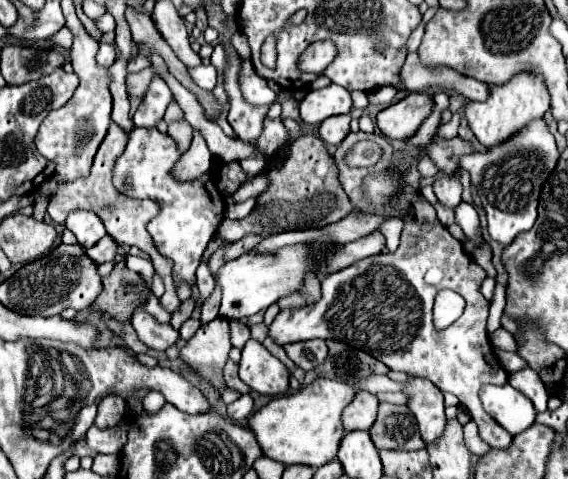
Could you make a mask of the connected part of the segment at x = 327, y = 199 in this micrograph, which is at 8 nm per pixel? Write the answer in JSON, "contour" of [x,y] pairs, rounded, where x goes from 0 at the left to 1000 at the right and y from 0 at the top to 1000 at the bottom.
{"contour":[[[555,282],[523,286],[502,315],[498,344],[491,353],[474,353],[474,370],[477,386],[467,403],[456,407],[445,445],[424,461],[393,457],[382,482],[386,495],[393,495],[396,503],[421,503],[435,486],[477,491],[495,482],[572,474],[611,453],[621,441],[604,386],[597,386],[597,353],[590,349],[586,328],[576,319],[572,299]]]}

